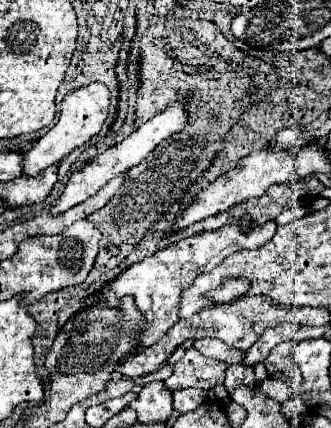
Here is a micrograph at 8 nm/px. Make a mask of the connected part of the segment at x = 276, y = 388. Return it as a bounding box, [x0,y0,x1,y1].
[258,379,294,403]

